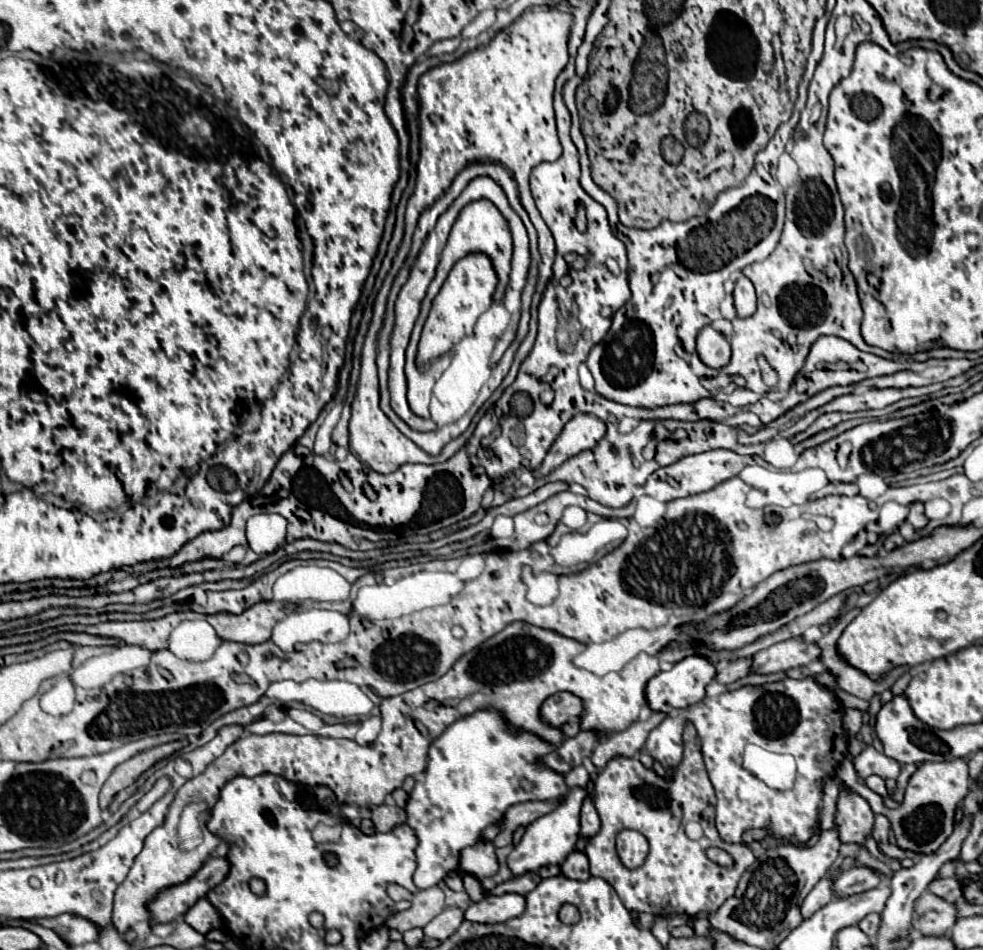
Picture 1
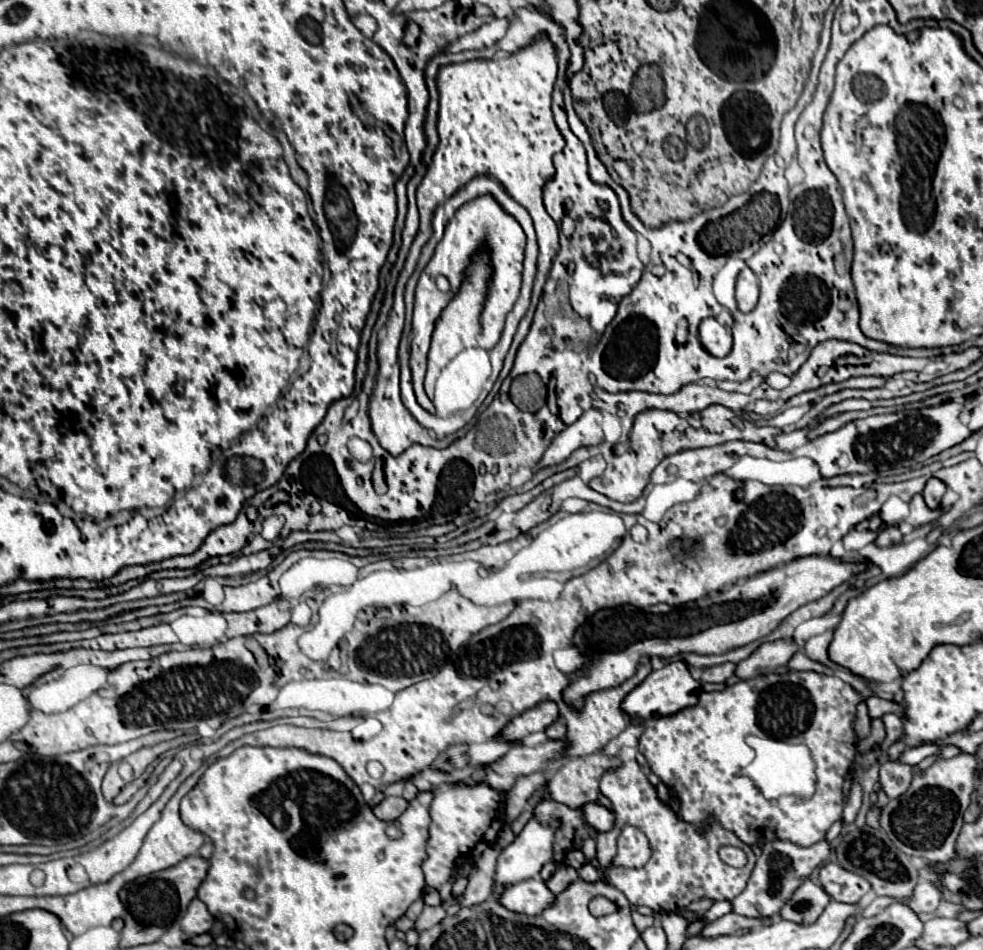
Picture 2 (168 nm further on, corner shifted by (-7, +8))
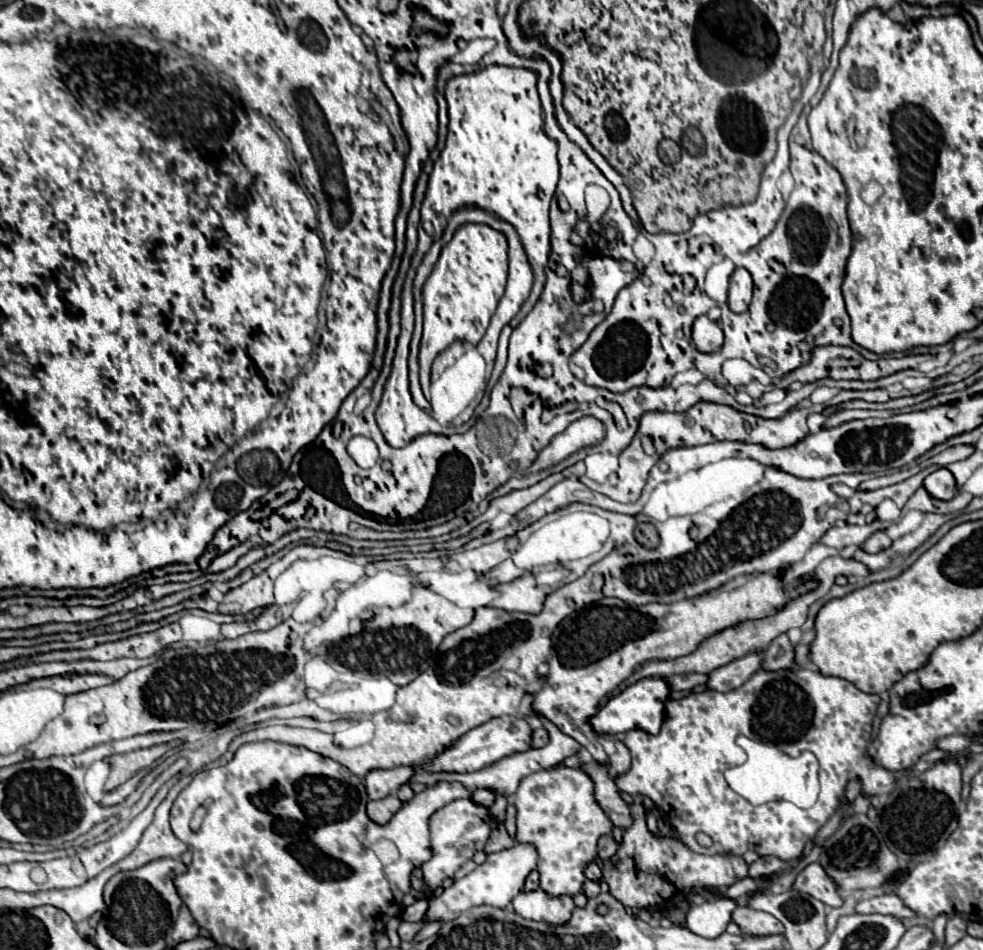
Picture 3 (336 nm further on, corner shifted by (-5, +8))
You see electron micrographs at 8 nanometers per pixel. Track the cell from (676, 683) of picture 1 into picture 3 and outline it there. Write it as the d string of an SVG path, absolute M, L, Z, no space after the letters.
M644 678L644 680L628 686L618 696L610 698L590 720L592 728L598 734L618 734L618 732L628 732L634 728L642 728L650 734L658 734L662 724L666 722L666 702L670 698L670 692L672 692L672 688L664 678Z

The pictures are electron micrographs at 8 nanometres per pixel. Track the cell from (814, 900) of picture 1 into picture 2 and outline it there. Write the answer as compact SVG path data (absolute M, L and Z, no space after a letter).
M806 880L800 888L796 888L788 904L784 904L784 908L780 910L780 918L796 924L814 924L828 902L830 896L818 884Z

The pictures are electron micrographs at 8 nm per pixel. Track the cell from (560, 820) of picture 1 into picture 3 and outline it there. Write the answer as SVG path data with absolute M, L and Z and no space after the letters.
M514 842L512 848L488 854L488 860L484 864L476 866L476 870L472 870L462 880L456 880L452 886L444 888L440 896L432 896L428 900L428 912L426 912L428 920L436 920L436 918L454 920L464 910L468 910L472 906L480 906L480 904L506 908L510 904L510 900L524 888L528 874L532 870L536 870L536 862L538 862L538 852L532 844Z

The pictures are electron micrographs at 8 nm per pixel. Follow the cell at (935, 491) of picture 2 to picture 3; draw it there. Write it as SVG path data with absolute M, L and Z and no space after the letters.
M938 468L936 472L928 474L924 478L924 488L928 490L930 496L934 496L938 500L950 500L956 494L954 476L946 468Z

